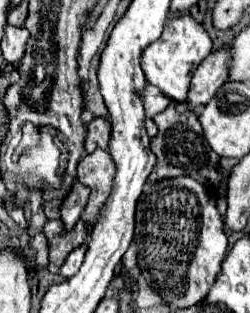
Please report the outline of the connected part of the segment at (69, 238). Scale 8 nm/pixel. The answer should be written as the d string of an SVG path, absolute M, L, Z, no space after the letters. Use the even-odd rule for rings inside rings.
M60 220L46 222L44 236L48 240L48 262L56 264L56 266L62 266L66 256L84 242L86 232L88 232L88 228L86 228L86 224L82 220L76 222L72 232L66 232L62 228Z

